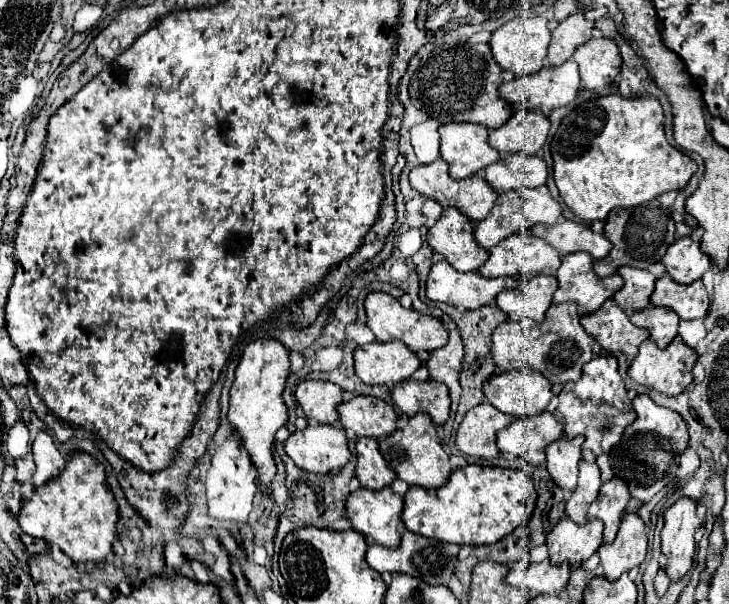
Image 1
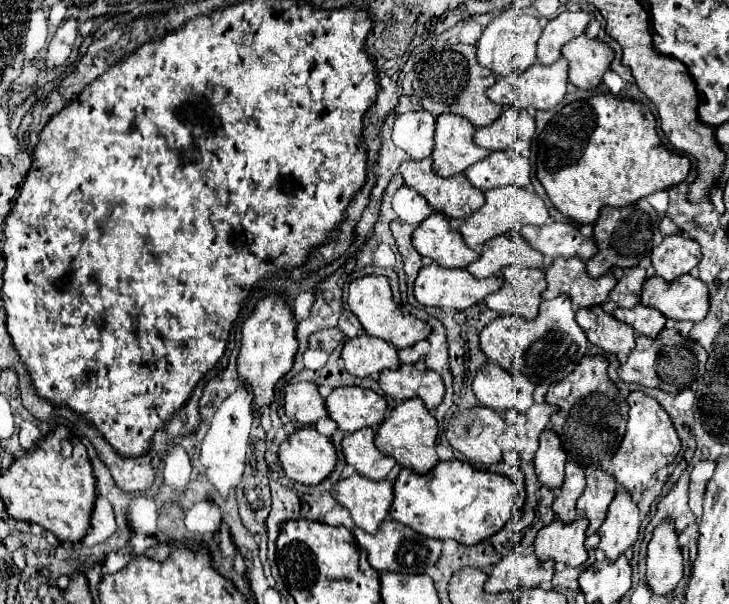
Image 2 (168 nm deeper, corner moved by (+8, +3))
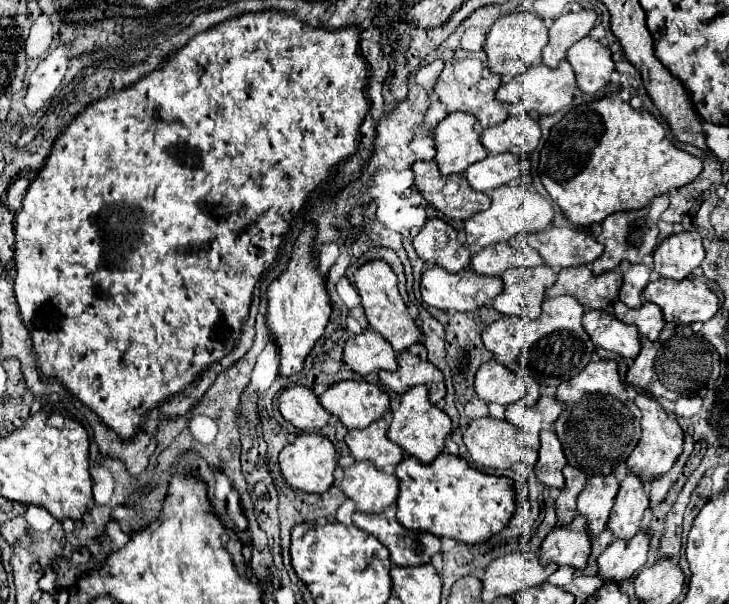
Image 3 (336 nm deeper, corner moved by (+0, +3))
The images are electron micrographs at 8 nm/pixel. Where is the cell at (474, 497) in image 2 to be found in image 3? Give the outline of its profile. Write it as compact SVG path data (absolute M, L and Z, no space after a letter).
M439 454L431 464L421 464L417 458L407 456L403 462L397 464L395 470L401 486L399 486L399 498L397 498L397 520L407 528L407 530L421 530L421 532L431 532L435 536L447 536L455 538L465 544L479 544L491 538L493 534L501 532L511 516L515 514L517 500L515 500L515 490L511 480L507 478L497 478L483 474L479 470L469 468L469 464L453 454Z

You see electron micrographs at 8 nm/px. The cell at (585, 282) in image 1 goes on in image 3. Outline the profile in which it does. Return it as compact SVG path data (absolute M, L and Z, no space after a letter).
M587 266L563 268L557 274L557 282L545 292L547 298L571 294L585 310L605 310L613 300L617 300L621 288L621 272L611 270L595 276Z

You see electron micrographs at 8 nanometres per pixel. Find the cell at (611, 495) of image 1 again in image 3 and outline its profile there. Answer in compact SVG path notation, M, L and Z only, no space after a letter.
M613 474L593 476L577 500L577 512L587 518L587 528L591 534L601 534L607 526L609 512L613 508L619 482Z

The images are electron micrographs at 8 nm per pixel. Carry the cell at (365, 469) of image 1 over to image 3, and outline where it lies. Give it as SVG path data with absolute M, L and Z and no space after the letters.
M381 418L363 430L349 430L345 442L355 460L369 460L379 470L385 466L397 466L403 460L403 450L387 438L387 428L385 418Z

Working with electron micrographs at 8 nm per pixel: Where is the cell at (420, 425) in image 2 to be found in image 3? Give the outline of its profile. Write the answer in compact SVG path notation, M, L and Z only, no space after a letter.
M415 386L407 394L401 394L401 404L393 412L393 422L387 432L391 442L399 444L409 456L415 456L419 462L429 464L443 452L443 448L445 448L443 440L449 434L451 434L451 418L443 410L439 410L437 406L433 406L429 402L427 388Z

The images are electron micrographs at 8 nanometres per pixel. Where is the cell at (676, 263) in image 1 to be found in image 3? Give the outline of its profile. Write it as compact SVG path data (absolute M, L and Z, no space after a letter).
M695 230L693 232L671 234L669 238L665 238L655 248L653 258L655 258L653 270L661 278L683 280L705 258L705 250L703 250L703 244L701 244L701 234L695 232Z

